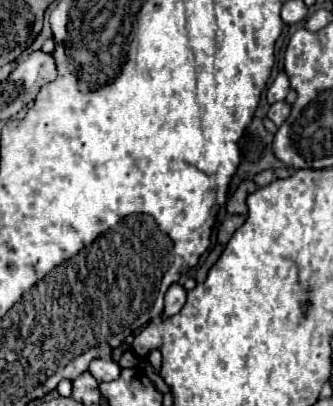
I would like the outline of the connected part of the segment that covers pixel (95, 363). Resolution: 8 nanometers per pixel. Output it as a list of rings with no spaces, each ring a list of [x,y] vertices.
[[[93,359],[89,365],[91,375],[101,383],[101,381],[115,381],[121,375],[121,367],[115,361],[105,361],[105,359]]]

